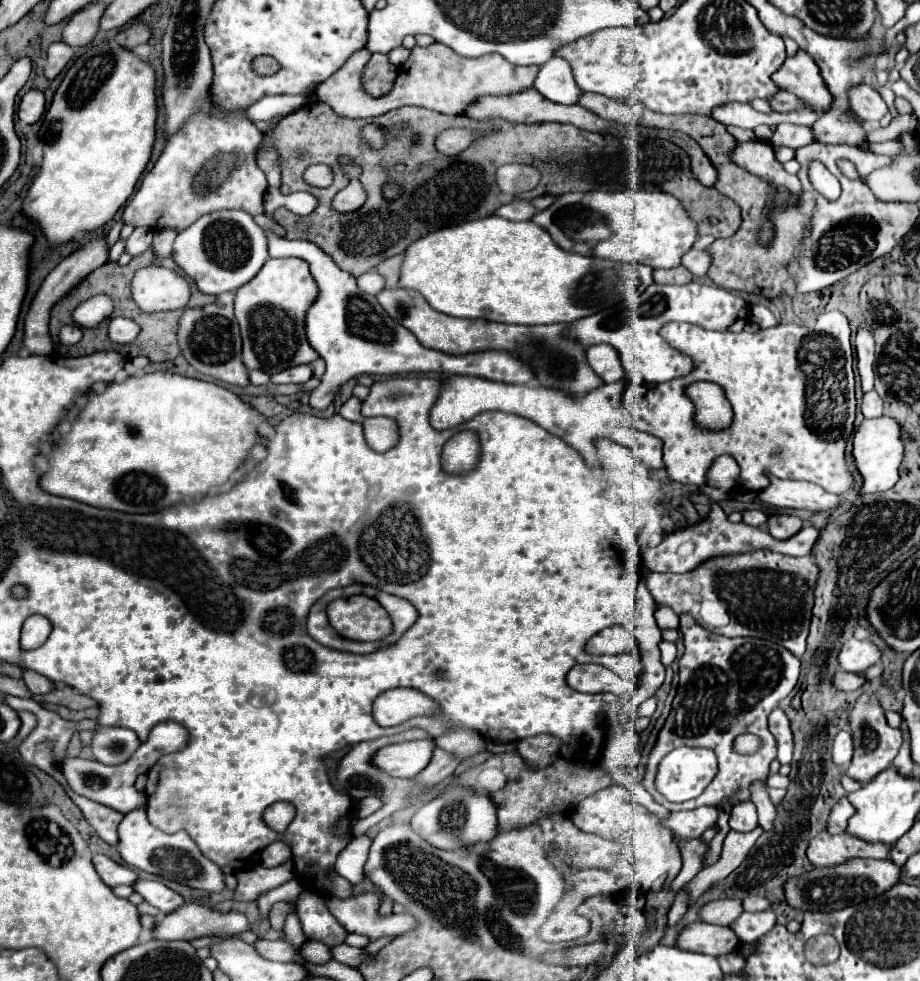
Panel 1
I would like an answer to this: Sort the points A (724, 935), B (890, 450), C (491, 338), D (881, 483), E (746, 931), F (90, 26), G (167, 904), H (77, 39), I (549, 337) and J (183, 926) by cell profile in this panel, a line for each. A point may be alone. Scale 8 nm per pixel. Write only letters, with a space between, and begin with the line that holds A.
A
B D
C I
E
F H
G
J

